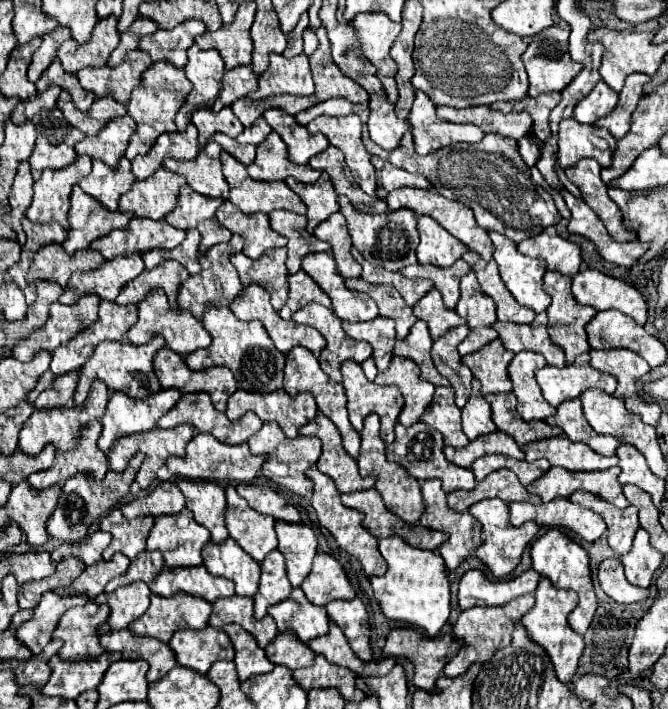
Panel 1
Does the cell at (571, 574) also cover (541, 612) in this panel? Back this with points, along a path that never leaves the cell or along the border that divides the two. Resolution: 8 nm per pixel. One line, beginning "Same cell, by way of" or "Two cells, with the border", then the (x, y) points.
Two cells, with the border (541, 576), (550, 579), (553, 586), (558, 589), (576, 591), (579, 601), (576, 608), (570, 613), (568, 620), (569, 626), (576, 633), (583, 634)

